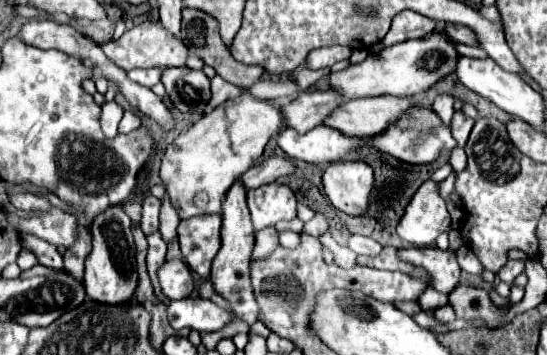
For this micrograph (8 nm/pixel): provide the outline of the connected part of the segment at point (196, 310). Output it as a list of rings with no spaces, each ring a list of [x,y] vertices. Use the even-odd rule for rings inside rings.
[[[194,295],[172,301],[168,305],[168,319],[174,329],[190,327],[196,331],[218,331],[226,325],[226,321],[230,321],[230,313],[226,313],[220,305],[214,305],[214,301]]]

